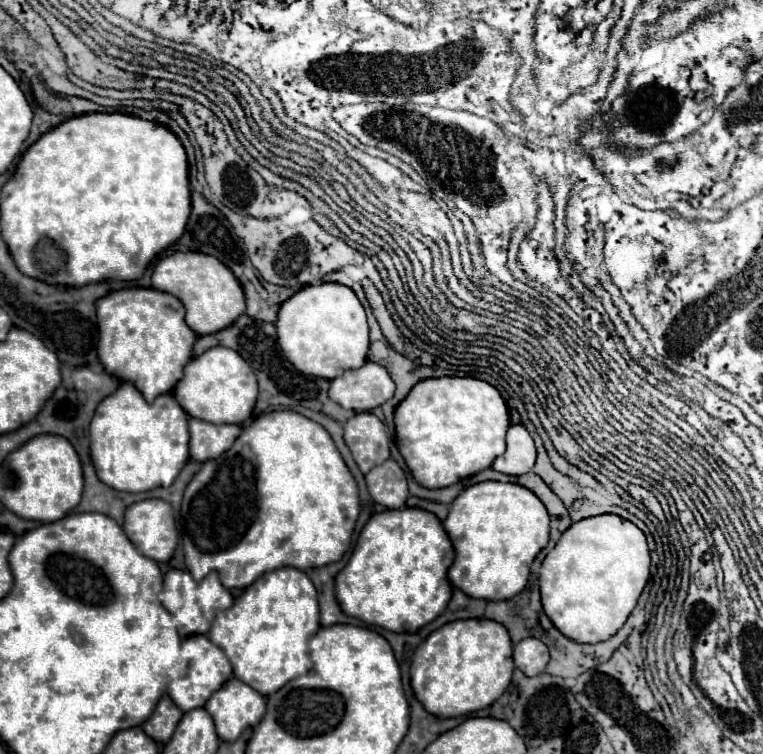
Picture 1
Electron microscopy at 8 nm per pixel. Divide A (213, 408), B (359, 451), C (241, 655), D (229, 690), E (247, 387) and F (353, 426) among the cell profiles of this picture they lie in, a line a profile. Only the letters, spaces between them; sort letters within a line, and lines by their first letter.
A E
B F
C
D

